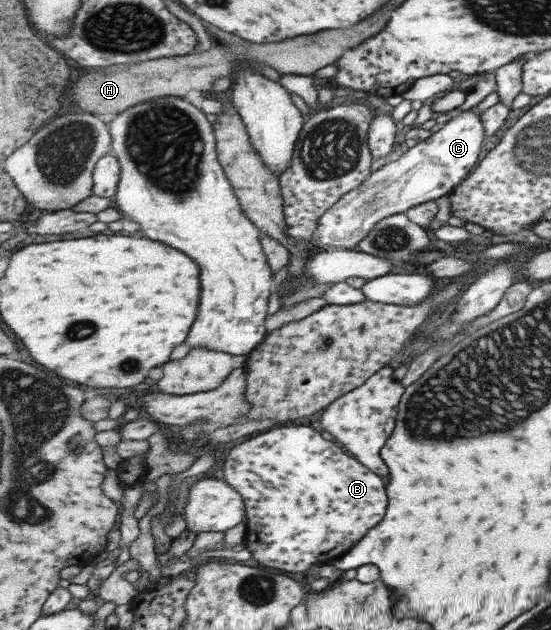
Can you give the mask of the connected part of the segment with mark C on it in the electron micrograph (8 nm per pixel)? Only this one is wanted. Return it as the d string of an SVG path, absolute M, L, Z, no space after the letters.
M475 110L454 112L453 118L447 121L439 131L433 133L428 139L417 143L401 155L387 161L385 165L371 173L371 176L359 188L348 192L337 204L320 218L317 228L317 250L328 251L329 248L353 250L360 247L360 243L367 238L381 220L397 214L406 214L418 204L437 200L441 196L449 196L469 175L481 160L483 144L487 144L485 125L482 113Z

